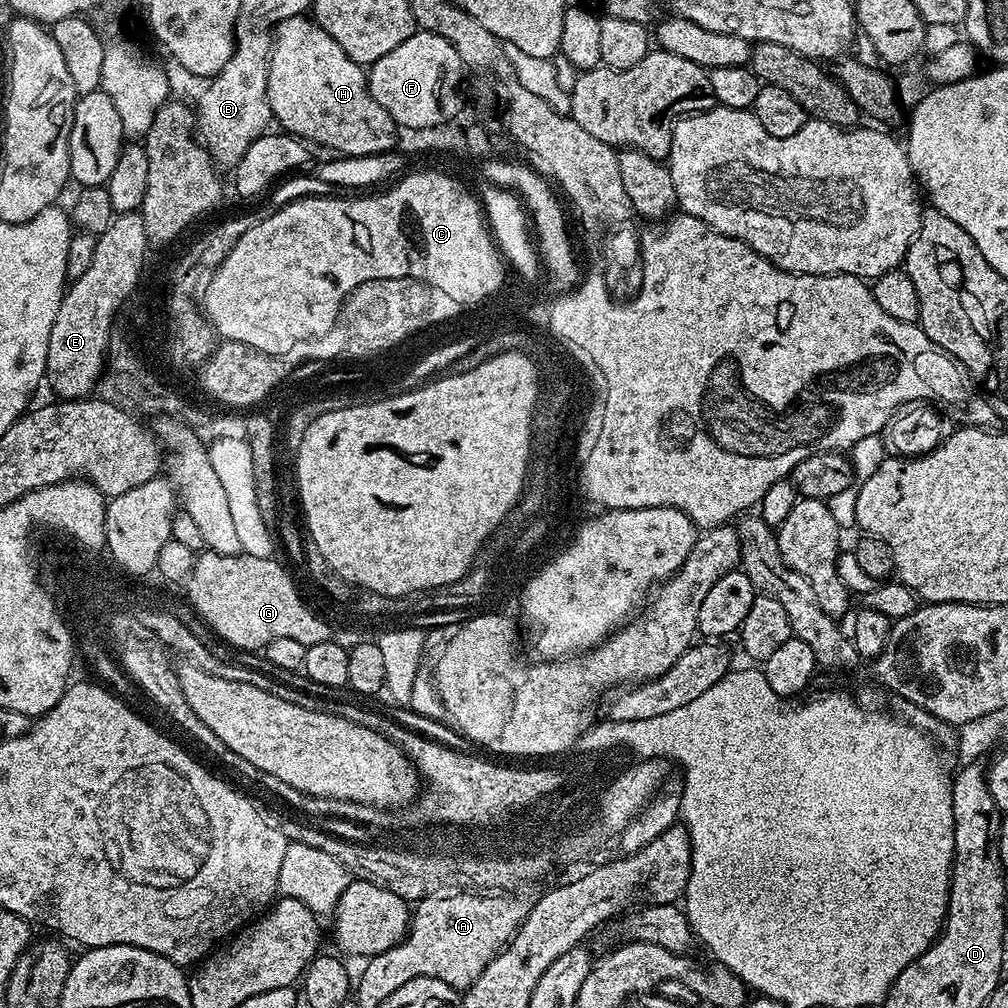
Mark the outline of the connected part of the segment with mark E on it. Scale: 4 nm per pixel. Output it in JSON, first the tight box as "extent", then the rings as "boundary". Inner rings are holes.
{"extent":[46,211,150,400],"boundary":[[[139,211],[113,215],[106,231],[96,236],[94,262],[90,262],[82,278],[73,280],[67,285],[62,302],[58,306],[58,314],[54,318],[54,326],[50,330],[50,342],[46,350],[46,381],[60,400],[85,399],[91,393],[88,391],[91,388],[93,391],[99,385],[109,357],[111,328],[115,314],[124,300],[137,291],[140,275],[144,272],[144,255],[148,251],[150,251],[148,235],[144,230],[144,219],[140,217]]]}

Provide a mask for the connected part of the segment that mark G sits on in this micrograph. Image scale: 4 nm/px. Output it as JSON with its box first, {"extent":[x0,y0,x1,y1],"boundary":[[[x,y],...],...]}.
{"extent":[186,550,333,653],"boundary":[[[204,550],[193,559],[186,587],[187,603],[204,620],[217,641],[223,641],[232,650],[238,648],[245,653],[255,653],[274,642],[274,638],[294,638],[306,645],[317,644],[326,642],[333,635],[331,626],[318,613],[308,609],[309,601],[301,595],[293,573],[287,567],[284,569],[276,558],[247,554],[227,556]]]}

